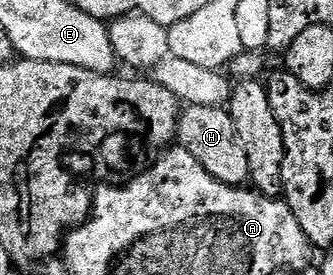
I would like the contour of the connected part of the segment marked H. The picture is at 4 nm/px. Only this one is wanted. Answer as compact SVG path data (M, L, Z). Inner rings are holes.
M187 105L178 115L176 142L185 148L212 177L229 182L232 186L245 187L250 182L248 152L236 132L229 109L220 106Z

